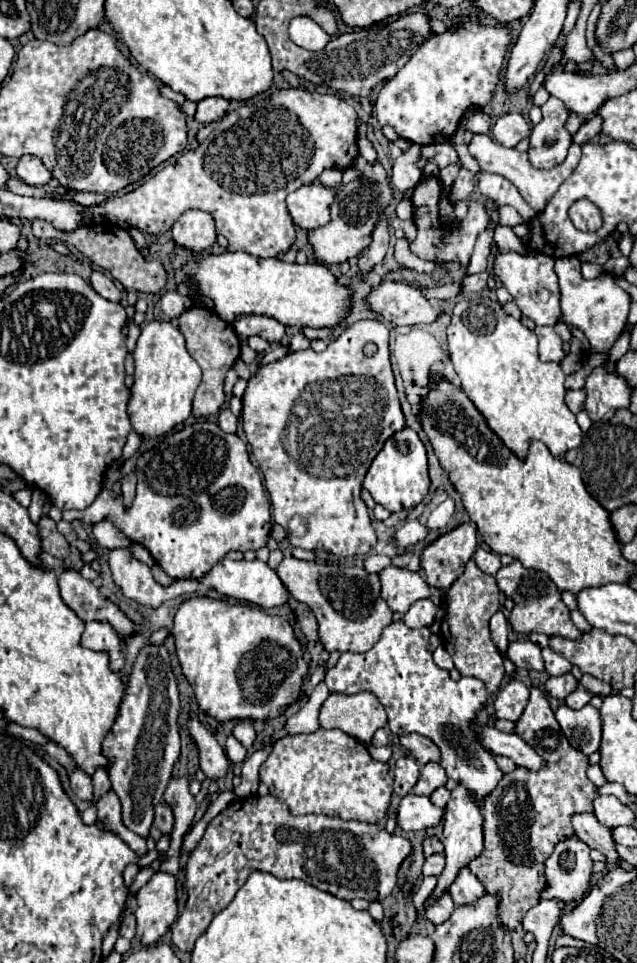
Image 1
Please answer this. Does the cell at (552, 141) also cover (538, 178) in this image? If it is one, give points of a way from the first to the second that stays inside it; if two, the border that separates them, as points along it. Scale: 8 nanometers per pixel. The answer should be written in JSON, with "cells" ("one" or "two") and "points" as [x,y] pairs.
{"cells":"two","points":[[528,152],[530,163],[536,169],[548,170],[564,162],[564,159],[568,156],[570,145],[573,143]]}

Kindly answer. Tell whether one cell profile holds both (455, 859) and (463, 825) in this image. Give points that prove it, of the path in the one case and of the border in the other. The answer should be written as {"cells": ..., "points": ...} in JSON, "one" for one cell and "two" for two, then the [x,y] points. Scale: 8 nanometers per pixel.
{"cells":"one","points":[[452,840]]}

